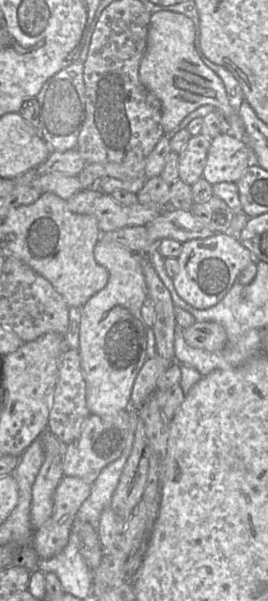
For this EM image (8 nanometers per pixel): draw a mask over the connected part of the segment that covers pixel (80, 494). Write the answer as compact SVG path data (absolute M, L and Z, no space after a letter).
M64 476L55 488L51 516L33 531L31 547L39 559L48 559L67 545L76 514L91 493L91 484Z

